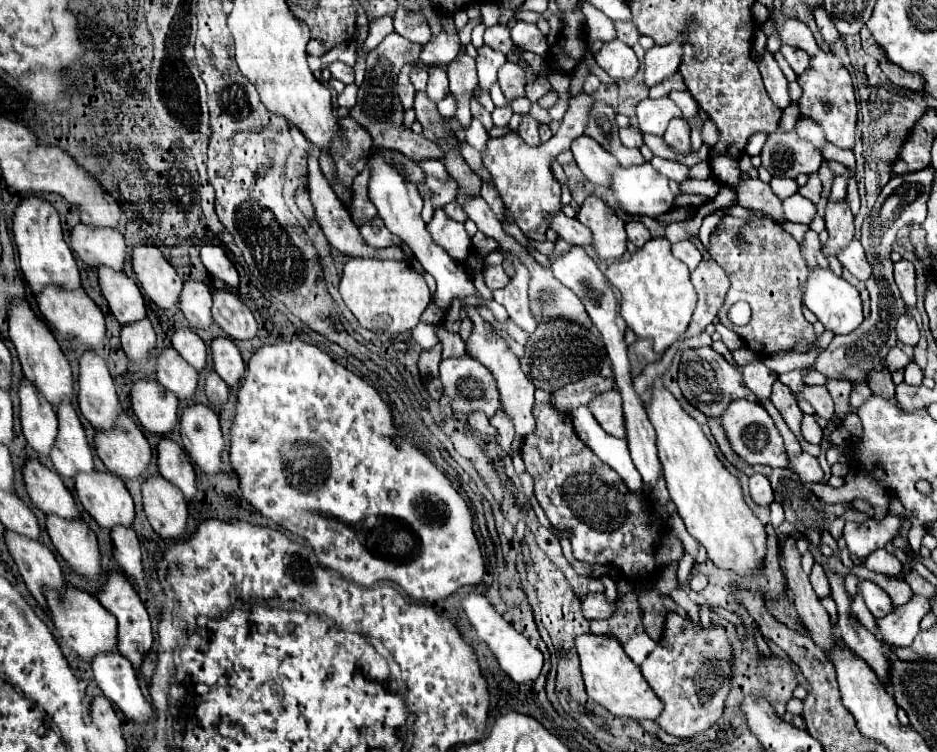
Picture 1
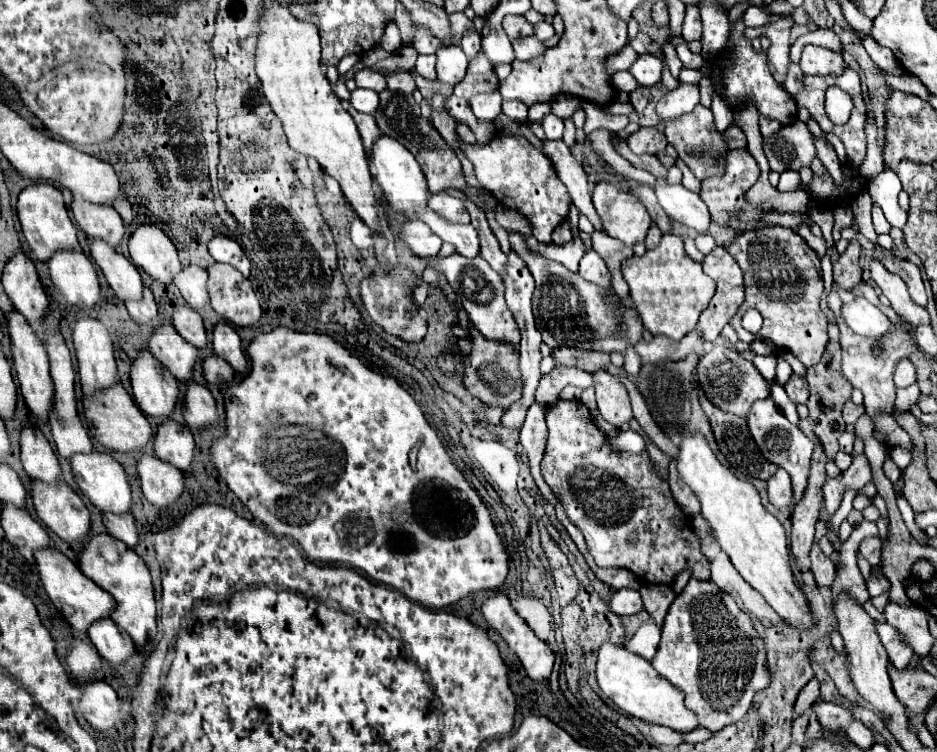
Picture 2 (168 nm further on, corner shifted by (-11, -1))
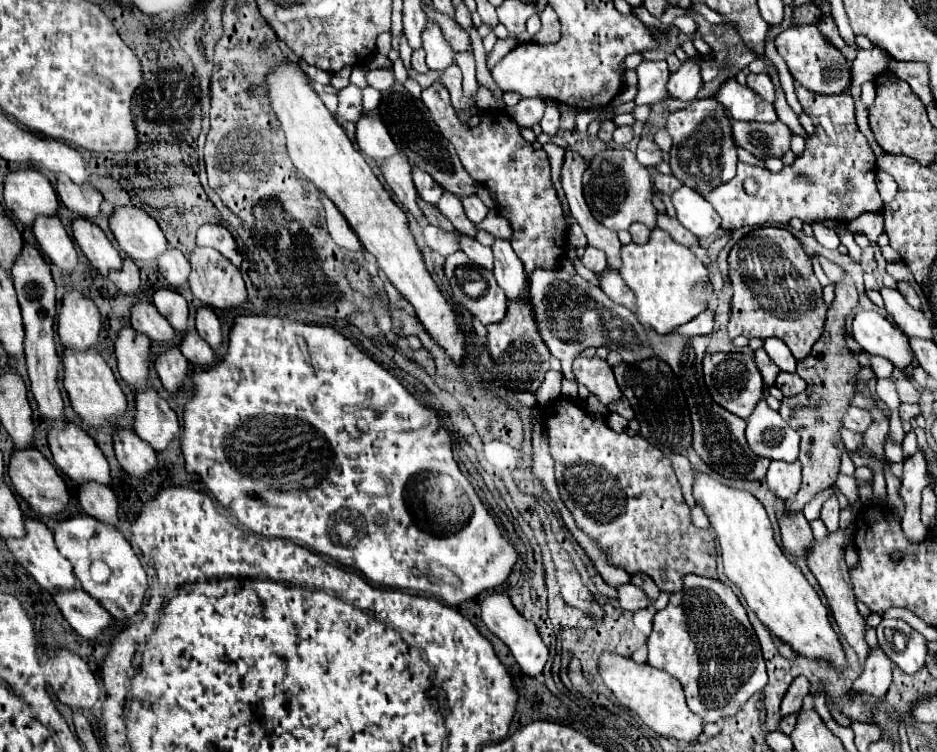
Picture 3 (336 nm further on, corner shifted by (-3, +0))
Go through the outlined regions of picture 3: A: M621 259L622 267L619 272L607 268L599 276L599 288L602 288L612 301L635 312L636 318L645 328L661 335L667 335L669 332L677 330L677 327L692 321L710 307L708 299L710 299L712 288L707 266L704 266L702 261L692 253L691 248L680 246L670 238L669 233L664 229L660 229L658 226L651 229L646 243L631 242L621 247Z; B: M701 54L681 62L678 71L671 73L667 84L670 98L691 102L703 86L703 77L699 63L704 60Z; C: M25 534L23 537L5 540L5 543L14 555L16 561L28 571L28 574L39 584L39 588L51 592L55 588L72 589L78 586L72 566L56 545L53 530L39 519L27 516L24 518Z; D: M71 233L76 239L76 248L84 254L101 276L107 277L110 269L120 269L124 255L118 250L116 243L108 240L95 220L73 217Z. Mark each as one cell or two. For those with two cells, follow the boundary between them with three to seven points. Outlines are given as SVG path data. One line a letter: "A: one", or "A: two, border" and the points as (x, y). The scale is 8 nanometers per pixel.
A: two, border (619, 272), (623, 282), (634, 296), (635, 311)
B: one
C: one
D: one

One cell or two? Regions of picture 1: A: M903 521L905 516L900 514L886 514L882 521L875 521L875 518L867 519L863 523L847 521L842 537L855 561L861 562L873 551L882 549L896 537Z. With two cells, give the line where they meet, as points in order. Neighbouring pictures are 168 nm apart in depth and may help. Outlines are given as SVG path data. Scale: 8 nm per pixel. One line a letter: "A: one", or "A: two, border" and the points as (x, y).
A: one

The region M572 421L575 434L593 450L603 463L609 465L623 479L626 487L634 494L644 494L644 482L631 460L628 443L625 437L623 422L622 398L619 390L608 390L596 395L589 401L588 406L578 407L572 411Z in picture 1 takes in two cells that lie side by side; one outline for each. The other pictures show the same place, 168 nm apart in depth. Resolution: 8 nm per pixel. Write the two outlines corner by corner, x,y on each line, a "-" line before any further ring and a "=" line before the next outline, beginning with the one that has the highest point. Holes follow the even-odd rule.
608,390
589,401
588,409
607,434
625,437
622,398
619,390
=
588,406
572,411
572,421
575,434
593,450
593,454
614,469
632,493
644,494
644,482
631,460
626,439
607,434
590,413

